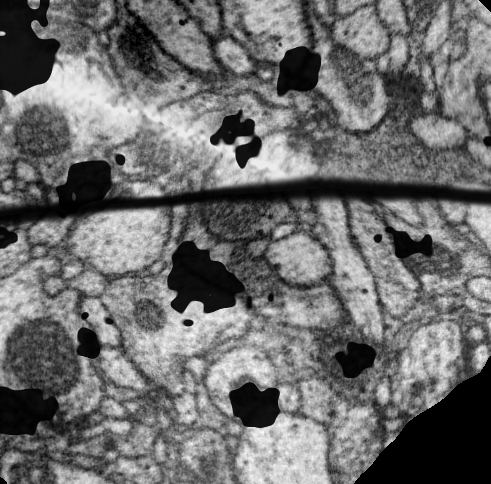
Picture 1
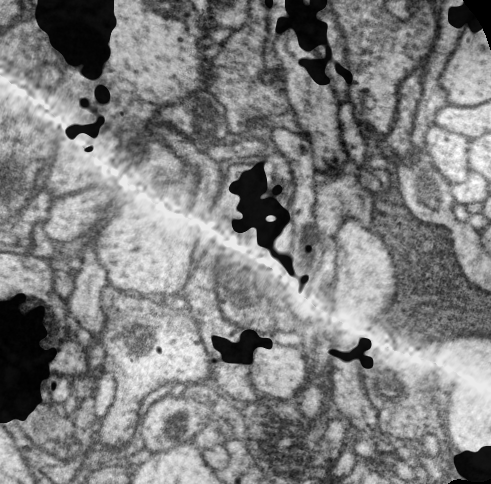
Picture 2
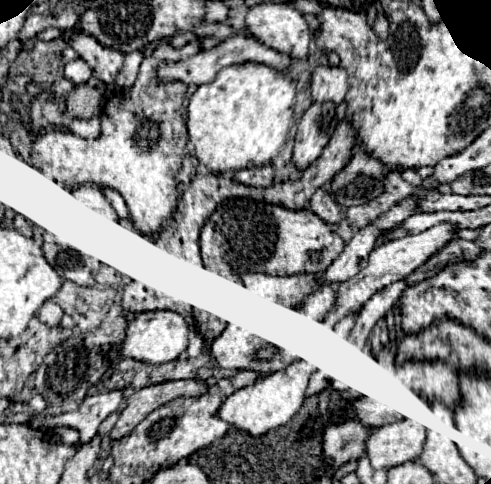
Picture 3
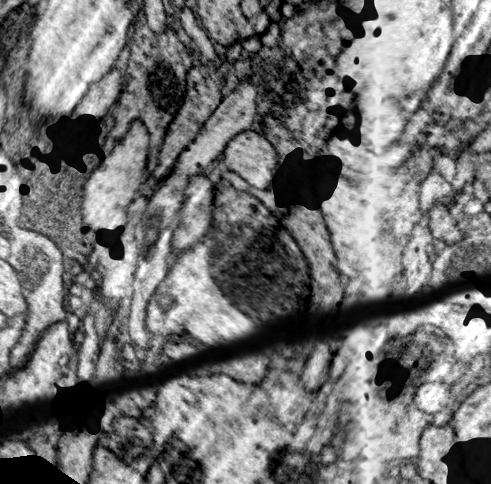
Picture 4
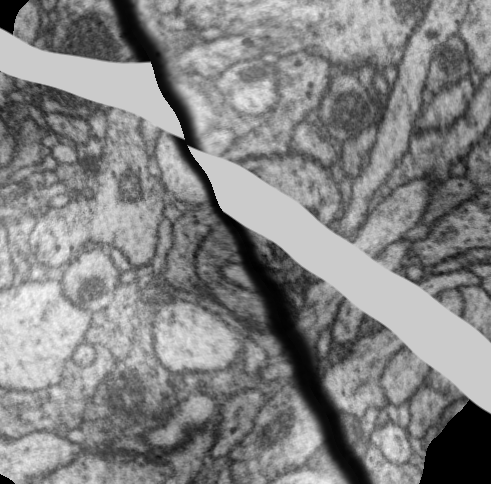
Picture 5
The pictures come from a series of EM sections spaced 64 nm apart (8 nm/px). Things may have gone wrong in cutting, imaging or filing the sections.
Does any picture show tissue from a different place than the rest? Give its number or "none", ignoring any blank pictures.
none

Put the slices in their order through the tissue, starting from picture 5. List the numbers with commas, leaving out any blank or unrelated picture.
5, 3, 2, 4, 1

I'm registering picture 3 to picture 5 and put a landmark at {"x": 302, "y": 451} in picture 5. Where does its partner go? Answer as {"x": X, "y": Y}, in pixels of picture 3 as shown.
{"x": 180, "y": 447}

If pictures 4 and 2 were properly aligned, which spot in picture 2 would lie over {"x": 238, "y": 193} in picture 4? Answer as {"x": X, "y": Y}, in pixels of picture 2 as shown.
{"x": 273, "y": 327}

